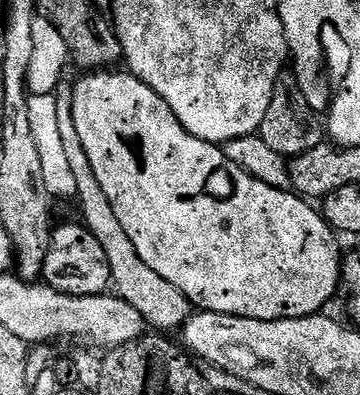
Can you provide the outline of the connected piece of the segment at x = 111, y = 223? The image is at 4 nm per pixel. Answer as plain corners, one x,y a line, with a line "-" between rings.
63,82
59,84
56,93
56,118
60,118
60,139
62,145
64,145
64,155
68,157
68,162
72,166
72,174
76,178
76,190
78,191
76,203
82,207
83,217
81,216
81,219
89,231
95,234
100,246
104,248
110,263
110,279
113,291
132,306
136,306
136,310
140,310
140,314
151,329
166,330
162,328
174,327
177,329
179,326
185,325
192,315
190,299
180,290
176,290
176,286
172,286
172,282
160,278
160,274
156,274
156,270
152,270
152,266
148,266
140,258
140,254
136,254
136,248
133,246
131,239
124,233
124,228
120,224
119,218
116,217
116,214
112,214
112,202
108,202
108,197
104,195
104,190
100,190
100,182
96,182
96,174
92,174
92,162
88,162
88,154
84,154
84,146
80,146
80,134
76,134
76,122
72,122
73,93
74,89
69,83

